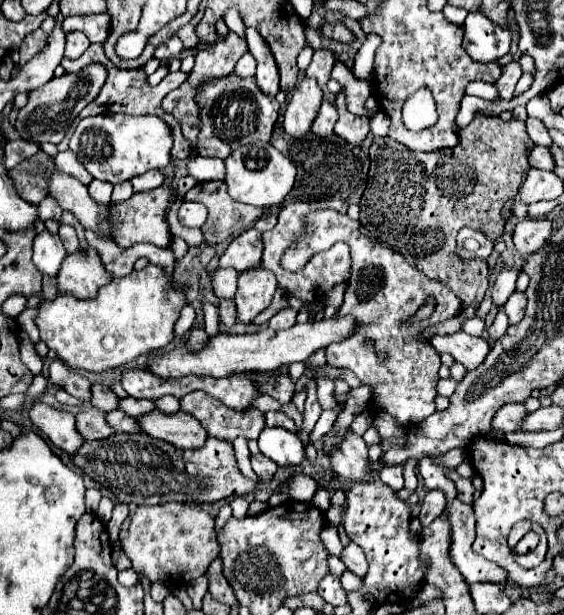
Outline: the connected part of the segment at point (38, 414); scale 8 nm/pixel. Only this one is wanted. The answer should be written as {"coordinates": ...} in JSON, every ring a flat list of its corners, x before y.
{"coordinates":[[40,401,30,409,30,419,56,447,68,455,76,453,86,443,86,439,76,429,76,417,68,411,58,411]]}

